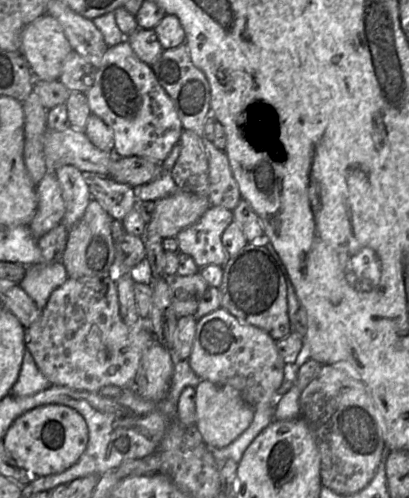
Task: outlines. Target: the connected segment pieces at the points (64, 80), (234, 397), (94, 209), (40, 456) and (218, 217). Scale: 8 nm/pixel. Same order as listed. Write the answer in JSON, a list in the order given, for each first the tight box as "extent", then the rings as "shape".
[{"extent":[60,50,96,93],"shape":[[[72,50],[66,57],[60,75],[60,82],[68,91],[85,93],[93,84],[96,69]]]},{"extent":[195,380,255,449],"shape":[[[201,380],[195,387],[195,427],[211,449],[222,449],[237,439],[251,424],[255,408],[249,405],[238,390],[227,385]]]},{"extent":[61,198,115,279],"shape":[[[91,198],[83,217],[68,231],[67,244],[61,261],[68,277],[77,279],[109,276],[109,269],[115,260],[112,220],[102,205]]]},{"extent":[3,404,88,477],"shape":[[[59,404],[41,405],[23,413],[3,438],[6,450],[32,477],[65,471],[78,461],[87,443],[88,428],[84,418],[74,409]]]},{"extent":[176,206,233,268],"shape":[[[211,206],[194,224],[181,230],[176,236],[179,252],[190,255],[199,268],[208,265],[223,266],[231,258],[222,245],[222,234],[233,221],[233,212],[224,207]]]}]

